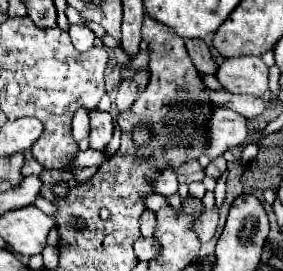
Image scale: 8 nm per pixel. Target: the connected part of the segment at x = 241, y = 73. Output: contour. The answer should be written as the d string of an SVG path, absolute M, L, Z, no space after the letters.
M255 56L225 60L219 64L215 78L223 90L235 94L261 96L267 90L267 66Z

